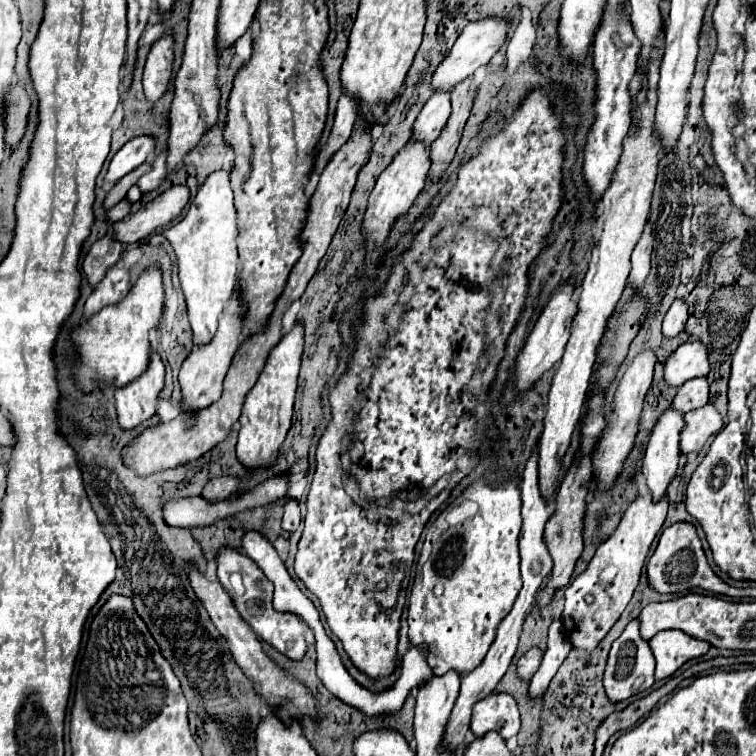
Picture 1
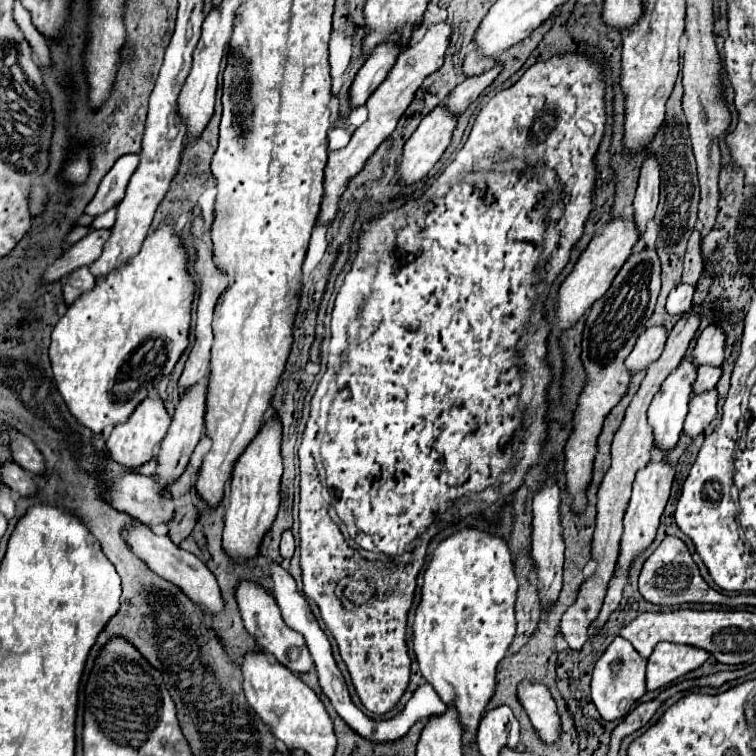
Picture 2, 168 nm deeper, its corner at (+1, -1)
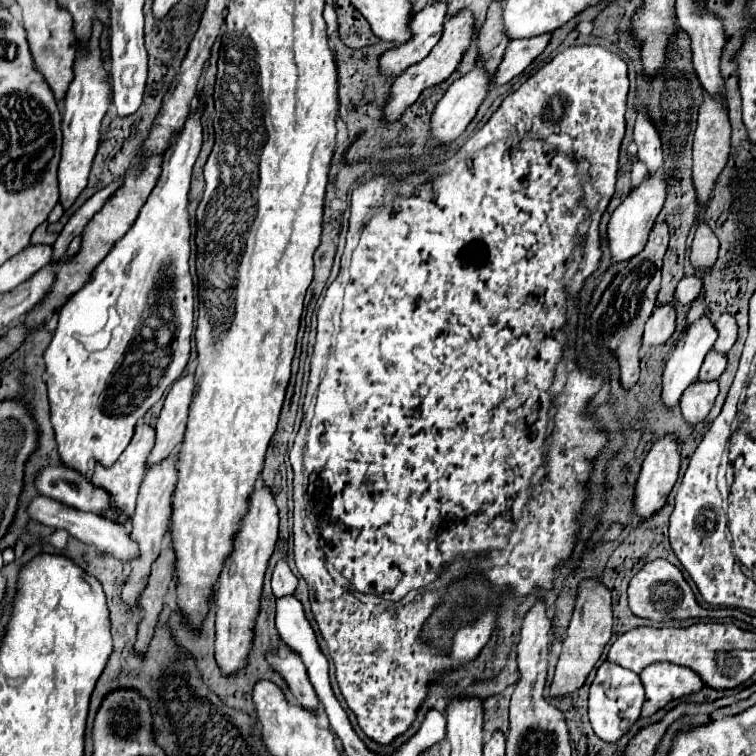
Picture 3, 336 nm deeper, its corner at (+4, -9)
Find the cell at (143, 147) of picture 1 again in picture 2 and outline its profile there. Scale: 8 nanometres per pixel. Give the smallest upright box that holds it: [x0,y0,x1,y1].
[84,154,138,216]

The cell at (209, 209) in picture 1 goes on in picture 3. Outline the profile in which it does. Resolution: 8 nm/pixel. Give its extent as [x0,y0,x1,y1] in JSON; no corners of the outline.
[147,374,195,466]

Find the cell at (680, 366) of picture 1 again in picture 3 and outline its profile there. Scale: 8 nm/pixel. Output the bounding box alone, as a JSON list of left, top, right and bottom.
[713,314,737,354]

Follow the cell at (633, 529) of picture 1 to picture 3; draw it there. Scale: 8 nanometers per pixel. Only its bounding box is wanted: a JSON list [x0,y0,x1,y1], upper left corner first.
[633,436,679,520]

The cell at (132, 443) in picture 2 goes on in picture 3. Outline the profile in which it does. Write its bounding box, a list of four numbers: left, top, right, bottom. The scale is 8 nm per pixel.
[91,422,155,514]

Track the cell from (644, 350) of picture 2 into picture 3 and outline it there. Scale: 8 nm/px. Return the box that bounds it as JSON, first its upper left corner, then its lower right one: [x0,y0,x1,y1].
[641,306,675,346]

